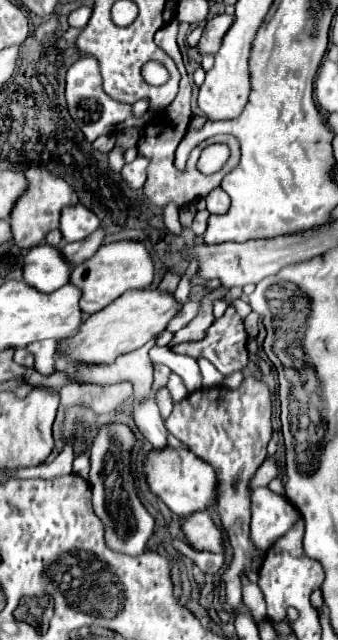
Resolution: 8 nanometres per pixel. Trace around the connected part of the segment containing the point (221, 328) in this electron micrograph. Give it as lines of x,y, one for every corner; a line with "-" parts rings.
229,307
221,319
213,321
213,325
207,329
207,339
179,343
173,349
195,358
205,357
223,375
243,371
249,363
247,333
243,327
243,319
235,313
233,307

